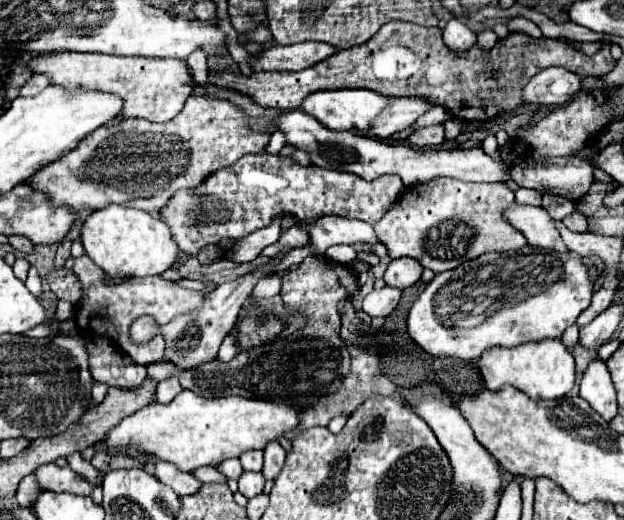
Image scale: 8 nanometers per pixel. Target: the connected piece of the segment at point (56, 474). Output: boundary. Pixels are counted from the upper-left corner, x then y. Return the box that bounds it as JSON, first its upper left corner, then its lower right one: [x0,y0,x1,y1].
[34,463,96,495]

